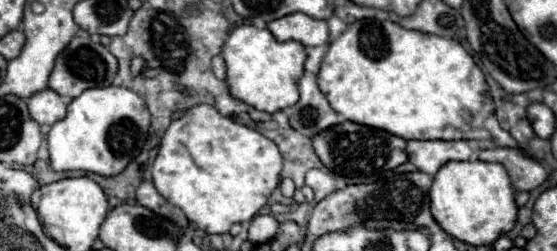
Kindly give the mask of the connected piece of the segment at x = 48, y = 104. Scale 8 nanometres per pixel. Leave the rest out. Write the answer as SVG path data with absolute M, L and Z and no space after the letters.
M46 88L28 98L28 110L38 124L54 124L66 116L68 98L62 98L54 90Z

